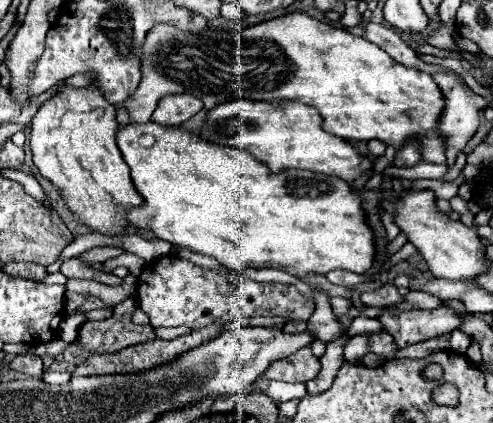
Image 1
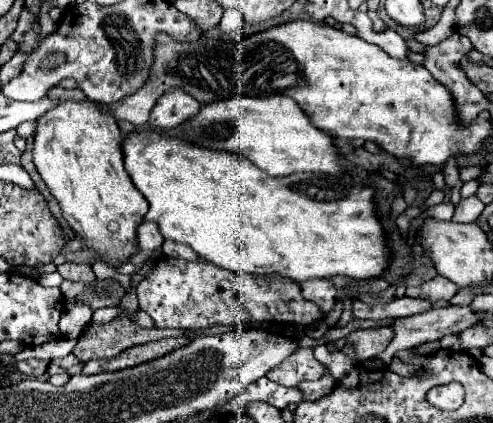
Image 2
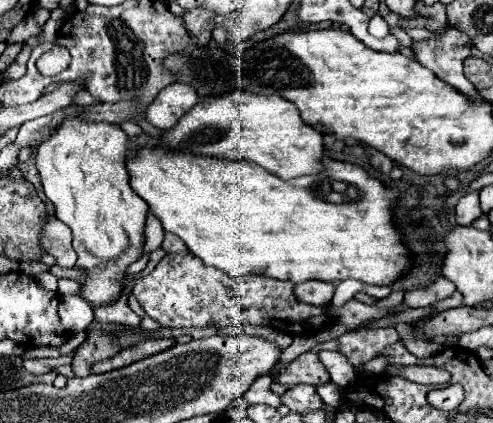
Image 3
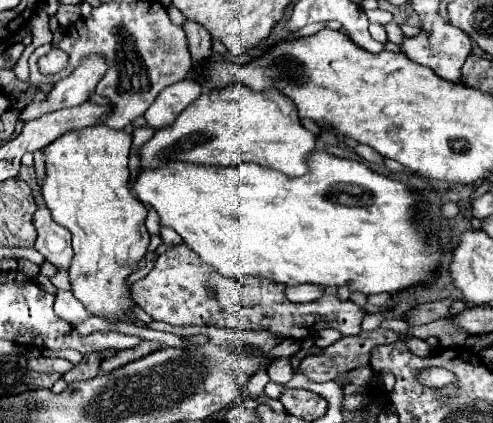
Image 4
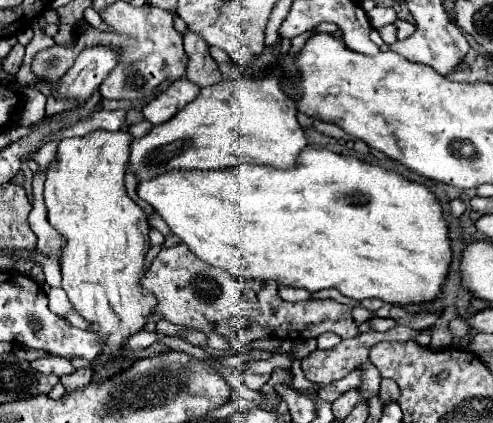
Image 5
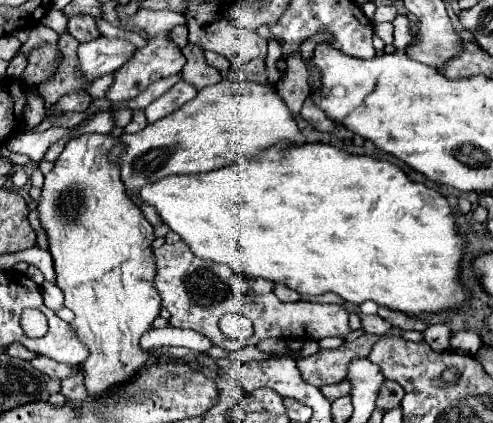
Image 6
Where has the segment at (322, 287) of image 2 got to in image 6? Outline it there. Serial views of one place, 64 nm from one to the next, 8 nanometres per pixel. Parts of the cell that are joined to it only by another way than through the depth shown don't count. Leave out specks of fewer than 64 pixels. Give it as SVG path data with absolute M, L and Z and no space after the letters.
M276 284L274 292L276 292L276 296L278 296L280 300L284 300L284 302L296 302L296 300L300 298L300 292L290 290L290 288L284 288L282 284Z

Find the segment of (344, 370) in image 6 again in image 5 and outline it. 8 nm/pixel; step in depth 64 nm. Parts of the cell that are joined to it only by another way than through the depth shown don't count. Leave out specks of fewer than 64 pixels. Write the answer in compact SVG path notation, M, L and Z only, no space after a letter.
M396 326L388 332L376 332L376 330L370 330L370 332L364 332L364 334L358 334L350 338L350 340L342 340L336 348L330 348L330 350L316 350L312 352L310 356L304 358L304 376L308 376L308 380L316 382L316 384L332 384L334 380L340 380L344 376L348 376L354 368L362 366L368 362L368 352L374 344L378 342L406 342L408 340L414 340L415 337L420 333L432 334L432 329L427 328L422 330L413 330L408 326Z

